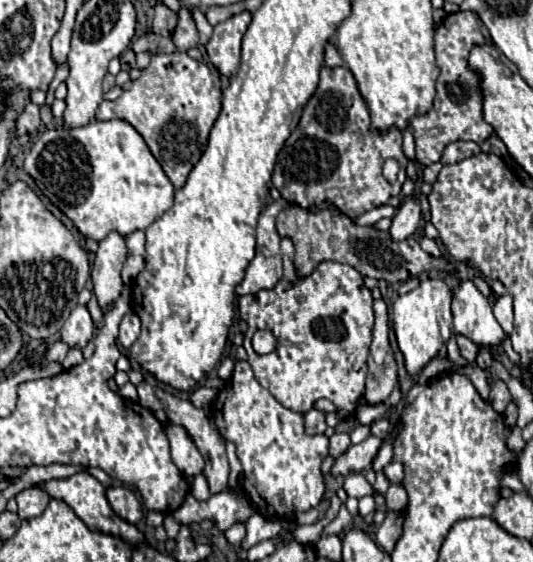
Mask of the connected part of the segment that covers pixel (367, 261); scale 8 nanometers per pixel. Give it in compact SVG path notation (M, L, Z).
M289 206L277 216L277 232L281 238L291 238L295 244L297 276L309 276L325 260L349 264L357 272L377 278L377 280L387 280L389 284L405 282L427 270L443 270L449 274L457 272L455 266L445 256L437 258L437 256L427 254L425 250L421 250L419 242L413 238L395 242L391 240L387 232L377 232L371 226L357 226L353 218L345 214L335 216L331 210L313 214L305 208Z

